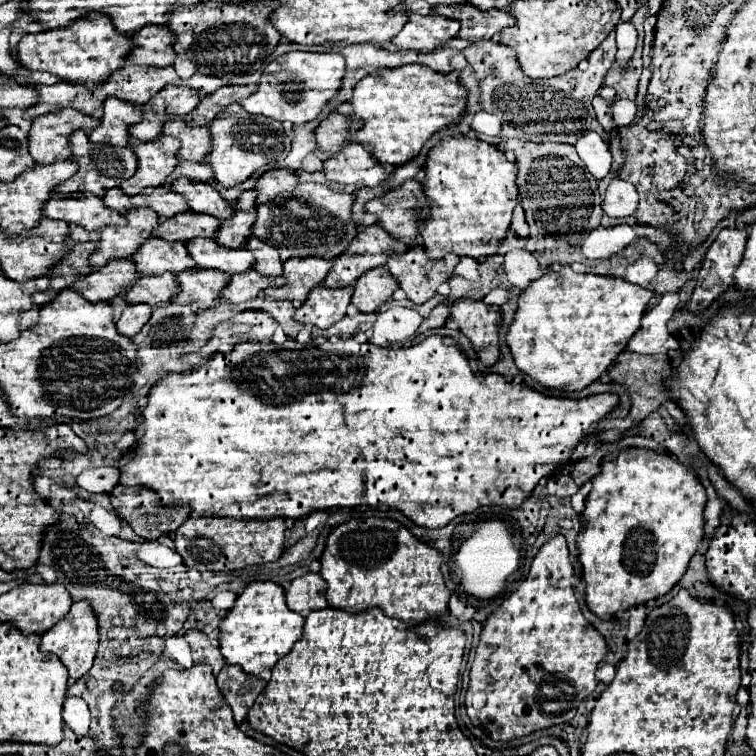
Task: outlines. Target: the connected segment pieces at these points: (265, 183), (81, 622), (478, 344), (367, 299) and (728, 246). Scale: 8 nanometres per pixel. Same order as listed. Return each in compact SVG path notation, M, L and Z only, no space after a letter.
M268 170L264 172L254 186L256 196L256 204L264 204L270 202L276 194L286 192L286 190L294 190L294 186L298 184L294 170Z
M78 600L72 604L70 612L66 614L66 618L62 618L62 622L58 622L54 628L50 628L46 634L42 634L40 648L44 652L56 654L64 662L64 666L68 668L70 676L74 680L78 680L84 674L88 674L88 670L92 668L92 660L94 660L96 648L98 648L98 636L100 636L98 616L96 616L92 604L88 600L84 600L84 602Z
M460 298L450 304L450 318L458 324L460 332L472 342L484 366L496 364L498 350L498 324L500 308L488 306L482 300Z
M384 266L376 270L368 270L356 280L354 294L352 294L352 304L360 312L374 312L382 302L386 302L392 292L398 288L398 282L388 274Z
M742 226L720 230L714 244L708 248L704 256L700 268L700 280L696 282L696 288L690 298L692 312L704 310L732 284L734 270L744 254L746 236L748 236L746 228Z

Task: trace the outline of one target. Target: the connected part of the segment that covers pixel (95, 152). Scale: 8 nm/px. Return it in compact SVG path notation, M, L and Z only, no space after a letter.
M72 132L70 134L70 150L72 150L72 160L78 164L78 172L74 174L74 178L62 182L54 190L54 194L58 194L58 196L70 196L70 194L76 194L76 192L102 196L106 188L116 188L126 178L130 178L130 174L134 174L136 162L134 162L134 152L130 150L130 146L126 146L126 148L102 146L102 144L90 142L84 132Z

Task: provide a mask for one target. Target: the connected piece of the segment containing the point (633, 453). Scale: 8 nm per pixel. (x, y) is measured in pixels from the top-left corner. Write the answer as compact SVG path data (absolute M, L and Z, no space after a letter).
M628 448L614 460L602 462L600 474L592 478L592 490L582 512L582 530L578 534L578 558L584 568L588 608L600 618L612 616L618 610L664 596L678 584L704 538L704 506L706 490L702 482L670 454L648 448Z

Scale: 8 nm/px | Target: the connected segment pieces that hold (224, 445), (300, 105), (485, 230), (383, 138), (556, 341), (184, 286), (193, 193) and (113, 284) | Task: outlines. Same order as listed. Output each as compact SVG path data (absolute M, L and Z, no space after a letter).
M310 336L308 338L288 338L284 344L274 344L274 342L240 342L236 344L236 348L228 354L212 354L208 358L206 364L202 364L200 368L196 370L190 370L190 372L166 372L164 376L160 376L160 380L150 388L150 394L148 394L148 404L146 408L140 412L140 428L142 428L142 436L136 436L136 442L134 446L128 450L128 460L118 468L120 470L120 484L122 486L144 486L144 488L152 488L156 492L156 496L168 504L168 506L190 506L192 508L192 514L194 516L232 516L232 518L302 518L310 512L316 512L316 510L326 510L326 508L334 508L334 506L346 506L346 508L354 508L354 506L388 506L388 508L396 508L396 510L402 510L414 524L418 526L426 526L426 528L440 528L440 526L446 526L450 520L454 520L456 516L460 514L468 514L468 512L474 512L476 506L490 506L490 504L496 504L496 506L508 506L508 508L518 508L524 500L524 494L530 494L534 490L534 486L540 482L542 476L550 476L558 470L558 466L566 464L570 460L570 454L572 450L590 434L594 434L592 430L592 424L602 420L614 406L618 404L618 396L616 394L596 394L596 396L588 396L588 398L580 398L580 400L574 400L574 398L556 398L556 396L546 396L546 394L540 394L536 390L532 390L530 386L526 384L514 384L514 382L508 382L504 376L500 374L474 374L470 364L468 364L468 358L462 354L460 346L456 344L456 340L452 338L444 338L444 336L428 336L424 338L422 342L414 344L414 346L402 346L402 348L394 348L394 346L388 346L388 348L380 348L380 346L374 346L370 342L356 342L354 338L340 338L338 342L330 342L328 338L316 338L312 340Z
M286 52L270 62L270 72L262 74L258 90L248 98L238 100L238 104L246 108L250 114L270 116L280 122L288 120L292 124L304 124L314 120L320 114L324 102L336 94L342 76L344 76L344 58L340 54Z
M452 136L442 138L434 148L430 148L426 166L426 178L422 182L424 196L428 200L428 216L418 222L420 236L424 238L424 252L428 258L444 258L454 252L458 256L492 256L498 250L500 240L508 234L514 206L518 204L518 188L516 188L516 166L510 162L504 152L496 146L486 144L478 138L468 136Z
M406 64L362 78L354 86L348 104L354 108L354 118L362 122L360 130L350 134L350 140L370 148L378 162L400 166L412 160L436 130L454 124L462 116L466 90L440 72L420 64Z
M562 266L558 270L546 268L544 274L528 284L518 296L518 310L506 332L506 344L512 350L516 366L548 390L576 392L590 386L600 378L614 362L616 356L626 348L628 340L640 328L640 318L650 298L652 290L632 284L616 276L598 276L592 272L574 272L572 266Z
M190 268L182 274L176 274L178 294L174 294L174 304L192 304L198 302L200 308L212 308L218 304L218 290L226 286L230 274L208 268Z
M180 178L172 184L172 190L182 194L188 200L190 210L194 210L194 212L210 214L220 220L230 218L230 214L232 214L232 204L226 202L212 184Z
M110 260L96 272L86 274L78 282L74 282L72 290L82 294L90 302L106 302L114 296L122 294L130 282L138 278L136 266L130 260Z

